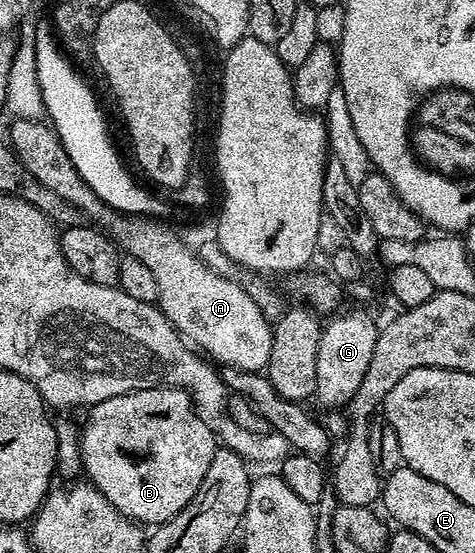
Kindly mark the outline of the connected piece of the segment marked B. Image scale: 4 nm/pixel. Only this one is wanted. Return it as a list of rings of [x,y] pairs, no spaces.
[[[174,386],[147,388],[146,390],[136,390],[123,396],[111,396],[111,400],[103,400],[99,404],[92,406],[88,414],[89,419],[86,420],[85,427],[80,427],[79,430],[81,468],[84,477],[87,476],[93,481],[92,489],[96,493],[103,495],[124,518],[128,518],[131,522],[144,524],[149,528],[160,526],[161,523],[171,520],[179,512],[183,512],[183,508],[187,508],[187,504],[197,495],[199,488],[205,483],[207,468],[211,468],[211,460],[215,456],[217,449],[219,449],[217,437],[213,435],[211,428],[207,428],[207,424],[203,424],[198,408],[195,405],[194,395],[187,390],[180,390]]]

